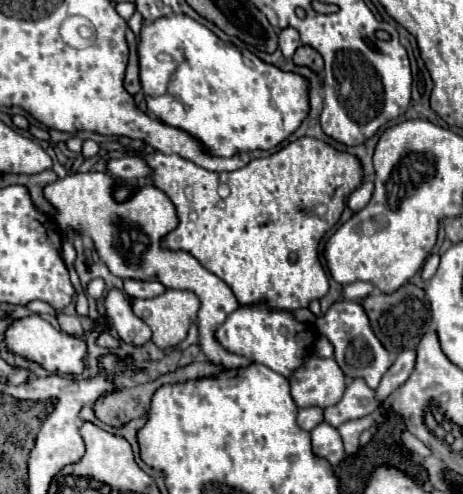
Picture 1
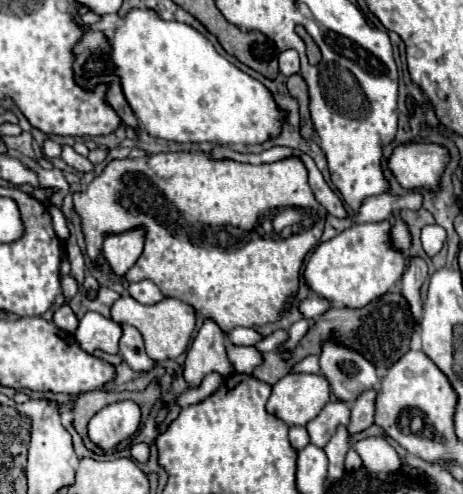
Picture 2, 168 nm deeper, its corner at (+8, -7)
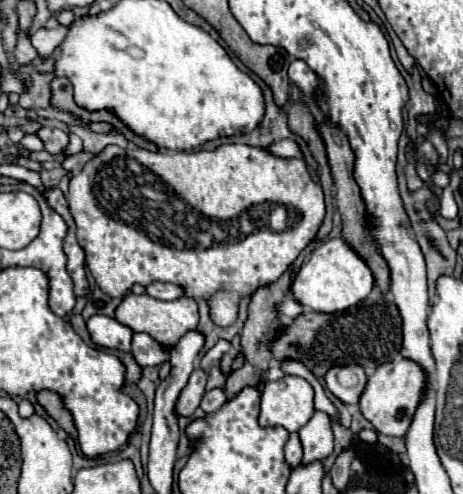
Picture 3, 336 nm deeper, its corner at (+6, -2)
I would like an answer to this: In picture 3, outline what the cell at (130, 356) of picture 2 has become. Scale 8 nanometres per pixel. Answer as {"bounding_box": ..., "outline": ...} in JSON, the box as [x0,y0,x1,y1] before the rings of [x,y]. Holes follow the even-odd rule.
{"bounding_box":[132,333,168,367],"outline":[[[146,333],[132,335],[132,355],[140,367],[160,367],[168,361],[168,351]]]}

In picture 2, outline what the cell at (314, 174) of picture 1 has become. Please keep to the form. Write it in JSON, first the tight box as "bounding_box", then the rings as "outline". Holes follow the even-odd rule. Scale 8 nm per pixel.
{"bounding_box":[74,152,326,332],"outline":[[[168,152],[168,154],[148,154],[142,158],[124,158],[112,160],[104,166],[104,170],[88,184],[86,190],[74,192],[74,210],[82,220],[82,232],[86,238],[86,254],[92,262],[102,256],[104,236],[122,234],[132,228],[144,230],[144,250],[136,264],[124,274],[128,282],[152,280],[164,296],[172,296],[184,300],[194,306],[196,314],[202,318],[214,320],[224,332],[230,332],[236,326],[262,326],[268,322],[276,322],[280,312],[286,308],[288,300],[298,290],[298,274],[304,262],[304,256],[318,244],[322,230],[326,208],[314,198],[308,186],[308,172],[300,158],[286,158],[272,164],[242,164],[236,160],[216,160],[204,152]],[[278,208],[298,208],[312,210],[312,218],[302,218],[292,236],[282,236],[274,232],[272,216],[266,216],[270,210]],[[174,210],[180,212],[180,218],[186,224],[198,224],[204,228],[196,240],[188,236],[188,232],[174,234]],[[210,226],[218,226],[218,236],[210,236]]]}

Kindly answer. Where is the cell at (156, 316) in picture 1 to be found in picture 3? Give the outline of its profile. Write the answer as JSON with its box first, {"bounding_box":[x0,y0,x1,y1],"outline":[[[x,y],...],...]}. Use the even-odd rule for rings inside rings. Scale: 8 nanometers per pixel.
{"bounding_box":[116,293,200,347],"outline":[[[128,293],[122,303],[116,307],[116,321],[122,325],[128,325],[132,331],[144,331],[154,341],[158,341],[164,347],[174,347],[180,337],[184,337],[188,331],[194,331],[198,327],[200,315],[198,315],[198,303],[190,297],[178,297],[174,301],[160,301],[148,295],[134,295]]]}

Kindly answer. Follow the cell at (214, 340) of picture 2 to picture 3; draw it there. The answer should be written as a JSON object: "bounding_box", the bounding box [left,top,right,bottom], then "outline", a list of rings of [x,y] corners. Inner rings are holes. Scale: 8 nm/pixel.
{"bounding_box":[176,369,208,417],"outline":[[[194,369],[188,379],[188,385],[180,393],[178,407],[176,407],[178,415],[190,417],[194,413],[194,409],[200,405],[200,399],[206,391],[206,383],[208,383],[208,373],[204,369]]]}

